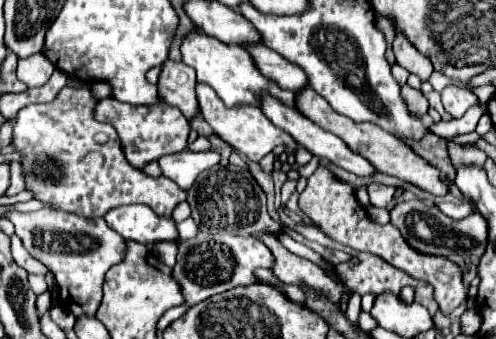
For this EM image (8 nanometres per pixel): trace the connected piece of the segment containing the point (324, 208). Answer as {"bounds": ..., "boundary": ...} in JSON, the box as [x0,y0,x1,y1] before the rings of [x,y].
{"bounds":[300,166,468,314],"boundary":[[[318,166],[318,170],[308,178],[308,186],[306,190],[300,194],[300,210],[316,224],[320,226],[320,230],[330,236],[332,240],[350,246],[352,250],[362,250],[362,252],[370,252],[376,254],[380,258],[384,258],[388,264],[408,272],[412,278],[420,278],[428,284],[434,286],[434,298],[438,302],[438,306],[448,314],[452,310],[452,306],[460,306],[462,302],[466,302],[468,296],[468,288],[462,284],[462,272],[460,268],[450,262],[448,258],[440,258],[440,256],[426,256],[420,254],[416,250],[412,250],[410,246],[406,246],[400,230],[394,224],[374,224],[366,218],[364,208],[358,204],[354,188],[342,180],[338,180],[334,176],[332,170],[328,170],[326,166]]]}

